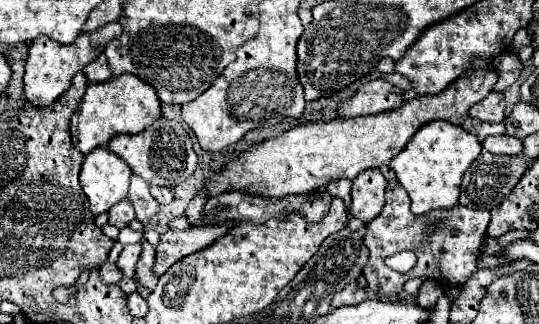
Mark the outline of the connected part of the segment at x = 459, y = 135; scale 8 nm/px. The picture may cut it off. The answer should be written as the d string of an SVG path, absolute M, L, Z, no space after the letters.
M436 120L424 124L388 166L396 172L398 182L408 192L412 200L412 212L424 214L436 208L450 208L458 202L462 176L480 156L480 150L480 140L476 140L476 136L470 132L464 132L462 126L450 124L446 120Z

